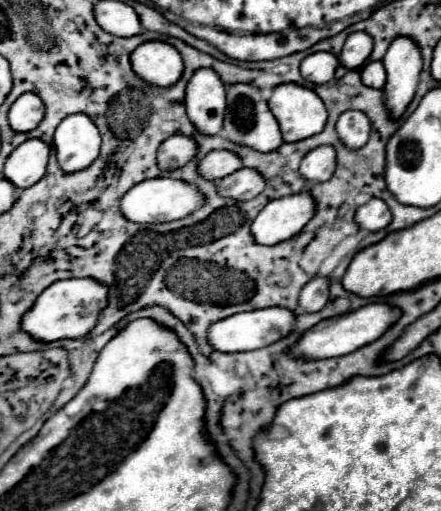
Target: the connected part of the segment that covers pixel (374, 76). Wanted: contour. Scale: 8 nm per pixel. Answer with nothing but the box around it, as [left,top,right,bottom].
[360,62,386,88]

